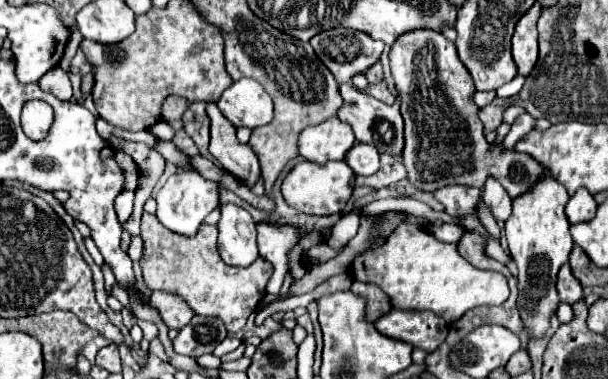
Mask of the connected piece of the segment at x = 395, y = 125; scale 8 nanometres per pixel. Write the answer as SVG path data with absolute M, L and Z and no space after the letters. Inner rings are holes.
M351 82L339 84L339 92L341 92L341 98L343 98L343 106L339 108L337 116L339 116L339 120L347 122L353 128L359 142L375 144L381 154L389 152L389 154L395 156L395 154L403 152L403 118L401 118L401 112L399 112L399 104L387 106L387 104L379 102L377 98L357 90Z

